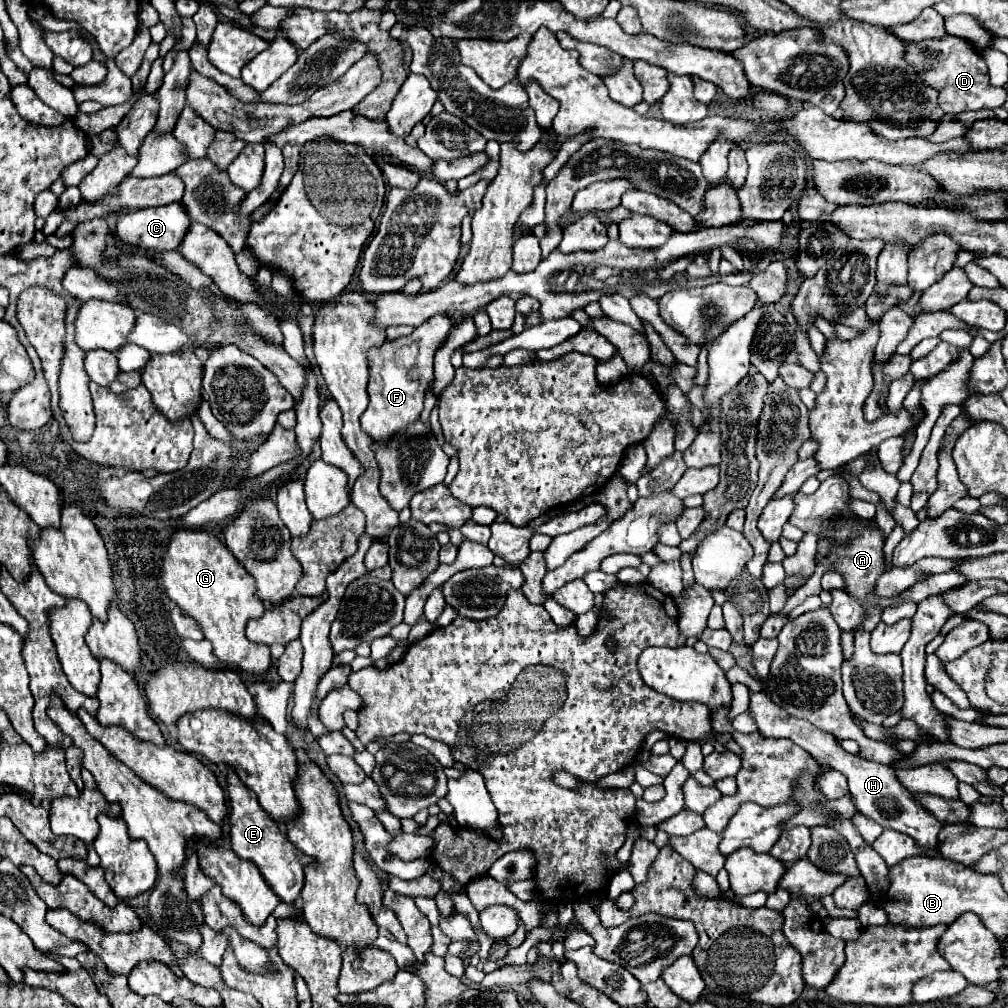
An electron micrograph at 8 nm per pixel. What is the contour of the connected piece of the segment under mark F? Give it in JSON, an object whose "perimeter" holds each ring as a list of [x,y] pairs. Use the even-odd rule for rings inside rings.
{"perimeter":[[[436,314],[422,326],[414,328],[414,332],[406,338],[396,338],[392,342],[384,342],[380,348],[368,350],[370,360],[370,382],[368,396],[370,406],[362,414],[362,430],[376,442],[388,444],[390,438],[408,426],[412,426],[422,412],[426,388],[432,382],[432,360],[434,352],[444,344],[448,332],[452,330],[452,318],[448,314]]]}

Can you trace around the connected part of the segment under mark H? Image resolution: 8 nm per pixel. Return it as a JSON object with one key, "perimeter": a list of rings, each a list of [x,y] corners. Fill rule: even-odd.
{"perimeter":[[[766,692],[750,694],[750,710],[752,710],[752,716],[756,718],[758,732],[764,738],[788,738],[794,744],[798,744],[800,748],[804,748],[808,754],[812,754],[820,764],[826,764],[832,770],[842,772],[848,778],[848,786],[850,786],[850,792],[856,800],[858,812],[872,818],[874,822],[878,822],[882,828],[890,828],[890,830],[912,836],[924,848],[934,848],[938,844],[940,822],[936,822],[936,818],[932,814],[928,814],[928,810],[924,810],[924,806],[914,802],[914,798],[900,784],[896,772],[890,766],[878,764],[878,762],[868,762],[864,758],[848,754],[840,746],[840,740],[836,740],[832,734],[818,730],[810,722],[804,722],[800,718],[792,718],[786,710],[780,710],[780,706],[776,706],[768,698]]]}

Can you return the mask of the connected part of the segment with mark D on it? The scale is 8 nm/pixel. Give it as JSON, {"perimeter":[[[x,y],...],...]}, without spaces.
{"perimeter":[[[948,36],[942,40],[924,40],[924,42],[910,42],[906,46],[910,54],[906,60],[914,70],[928,82],[930,86],[940,90],[940,108],[948,114],[960,114],[966,110],[982,110],[982,108],[1000,108],[1006,102],[1004,88],[992,88],[988,78],[988,68],[980,58],[976,58],[976,50],[964,42],[964,38]]]}

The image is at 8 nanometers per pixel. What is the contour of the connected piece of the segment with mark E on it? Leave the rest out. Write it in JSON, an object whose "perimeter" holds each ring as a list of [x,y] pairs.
{"perimeter":[[[232,768],[228,770],[228,794],[230,794],[230,844],[232,844],[232,850],[236,852],[238,858],[252,860],[258,866],[264,880],[268,882],[268,886],[274,890],[274,894],[282,902],[292,904],[304,888],[304,868],[308,864],[314,864],[316,860],[312,856],[300,854],[300,850],[296,850],[288,842],[288,838],[282,834],[280,826],[262,810],[256,794],[240,782],[240,778],[236,776],[236,772]]]}

